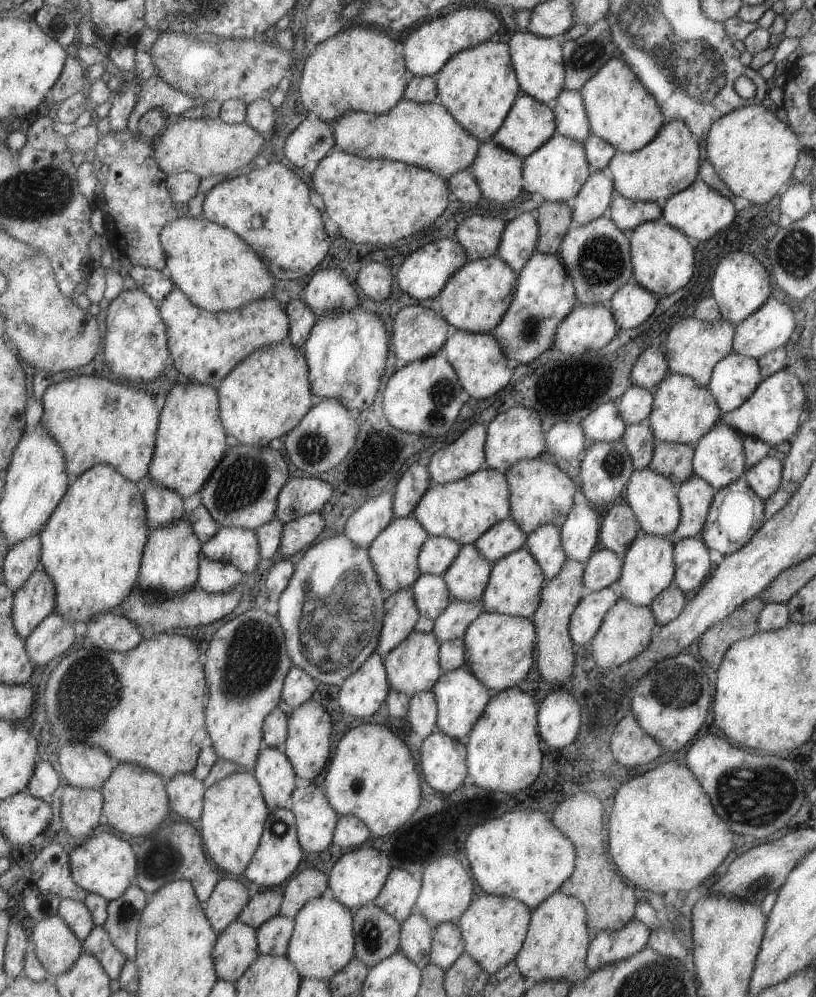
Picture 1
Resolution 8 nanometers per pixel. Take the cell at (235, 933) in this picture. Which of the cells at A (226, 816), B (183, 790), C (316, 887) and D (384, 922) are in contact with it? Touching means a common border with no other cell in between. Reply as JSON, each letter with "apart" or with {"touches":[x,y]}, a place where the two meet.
{"A":"apart","B":"apart","C":"apart","D":"apart"}

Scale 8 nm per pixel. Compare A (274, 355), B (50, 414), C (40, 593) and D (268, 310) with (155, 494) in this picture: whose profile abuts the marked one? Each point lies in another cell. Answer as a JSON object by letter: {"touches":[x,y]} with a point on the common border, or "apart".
{"A":{"touches":[218,413]},"B":{"touches":[153,448]},"C":"apart","D":{"touches":[198,382]}}

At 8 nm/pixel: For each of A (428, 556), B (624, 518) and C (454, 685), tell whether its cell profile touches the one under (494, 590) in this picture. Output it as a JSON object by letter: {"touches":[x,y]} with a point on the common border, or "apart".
{"A":"apart","B":"apart","C":"apart"}

